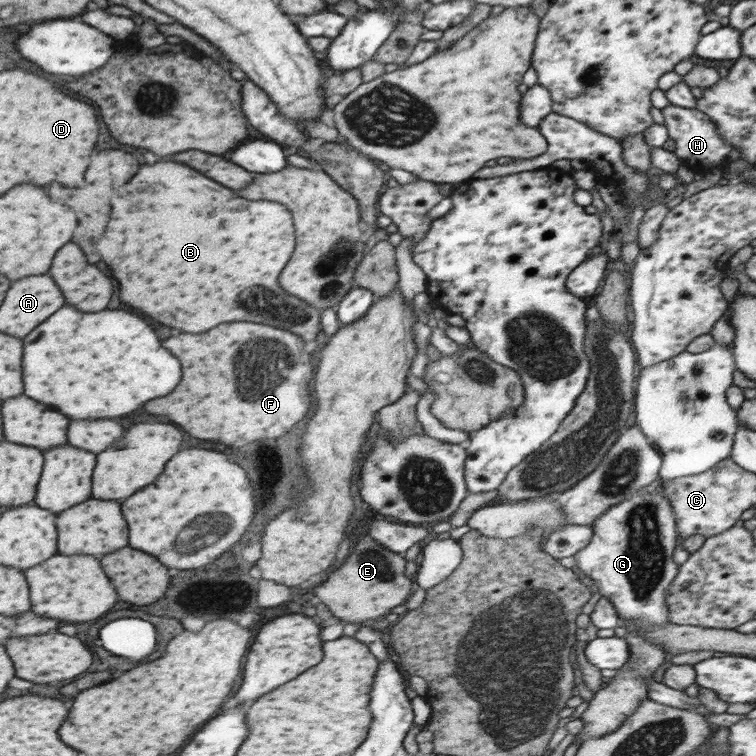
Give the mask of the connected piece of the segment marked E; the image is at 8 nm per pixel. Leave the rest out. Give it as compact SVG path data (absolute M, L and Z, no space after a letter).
M366 536L358 540L346 562L324 584L314 588L314 594L322 598L334 616L354 624L370 624L378 616L402 604L415 591L413 579L405 574L406 565L402 554L388 550L372 537Z

